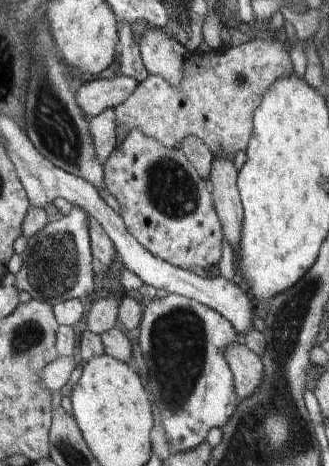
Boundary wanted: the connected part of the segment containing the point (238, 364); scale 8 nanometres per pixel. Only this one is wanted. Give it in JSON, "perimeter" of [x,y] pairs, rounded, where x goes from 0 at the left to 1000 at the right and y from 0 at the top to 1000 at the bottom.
{"perimeter":[[[720,736],[687,751],[687,773],[708,798],[717,845],[729,858],[760,854],[799,822],[796,770],[757,747]]]}

